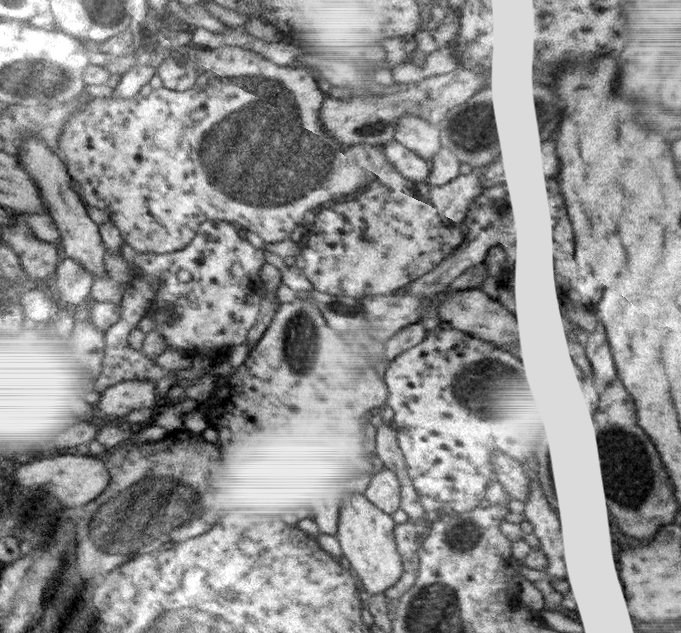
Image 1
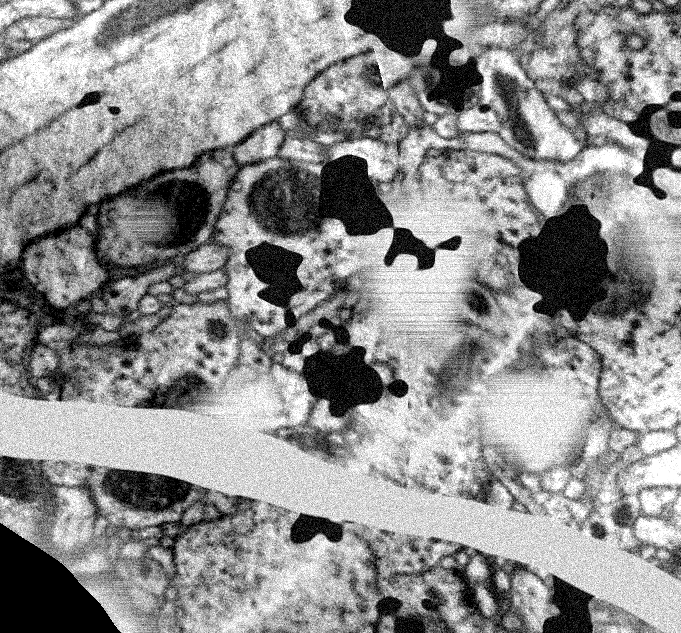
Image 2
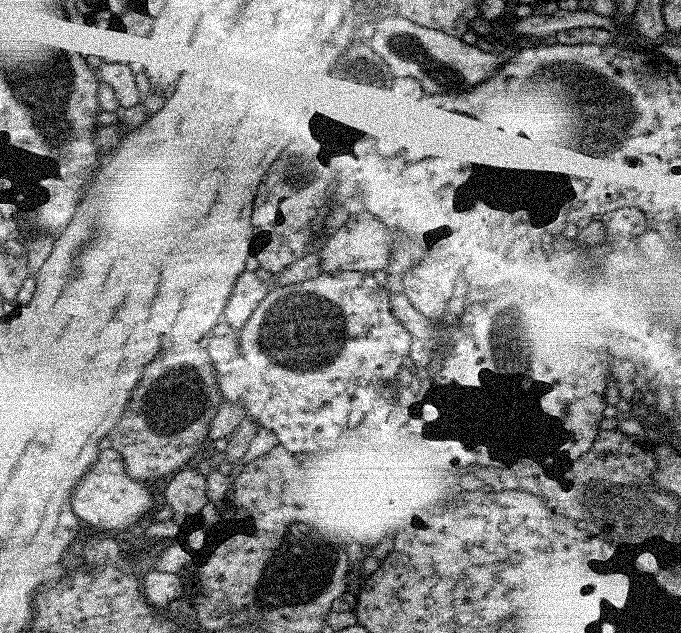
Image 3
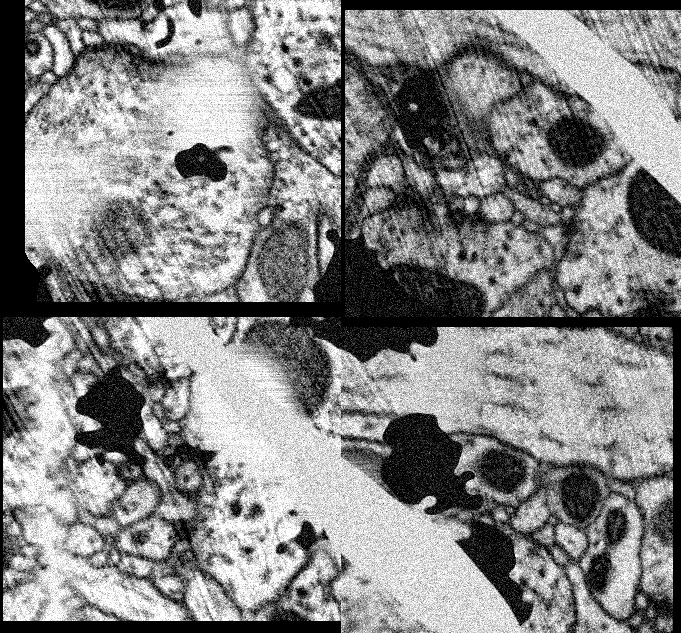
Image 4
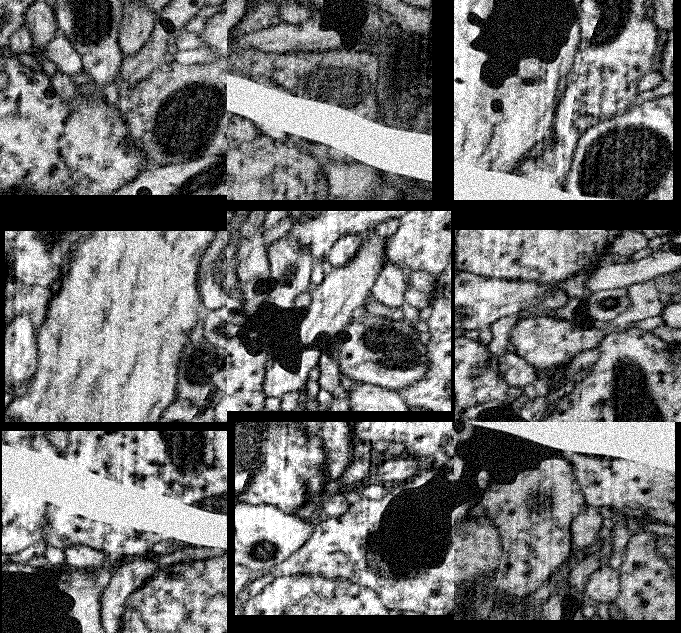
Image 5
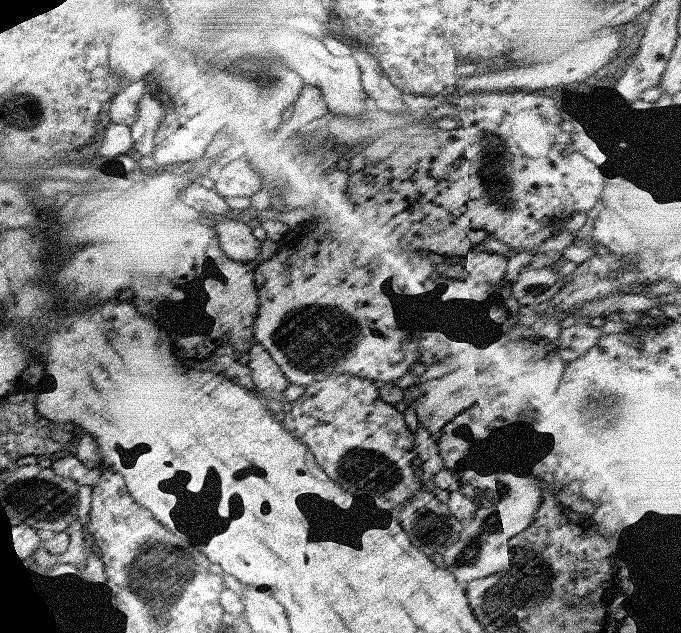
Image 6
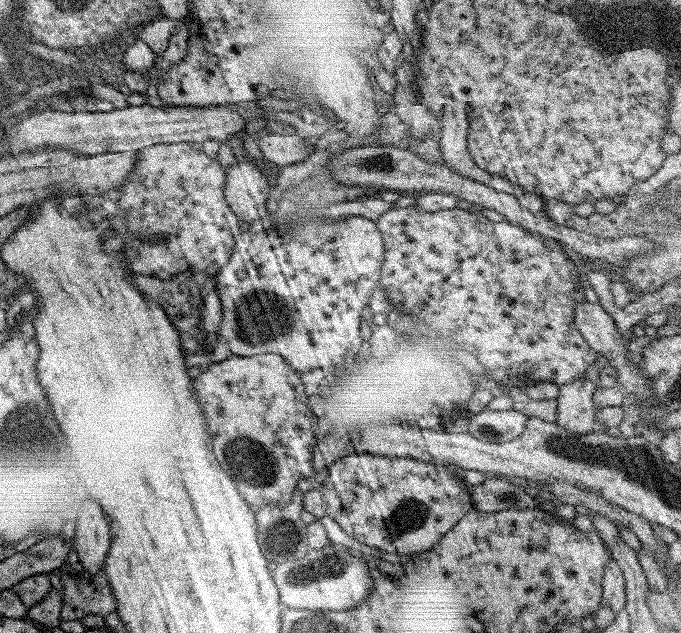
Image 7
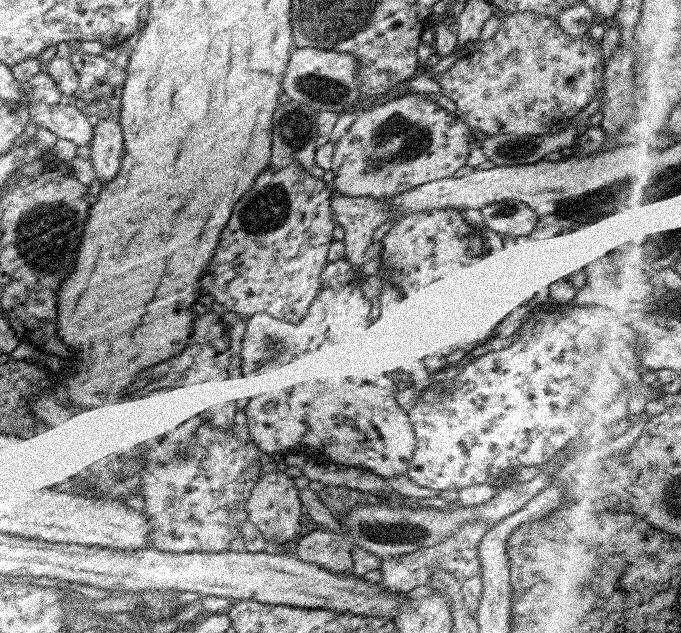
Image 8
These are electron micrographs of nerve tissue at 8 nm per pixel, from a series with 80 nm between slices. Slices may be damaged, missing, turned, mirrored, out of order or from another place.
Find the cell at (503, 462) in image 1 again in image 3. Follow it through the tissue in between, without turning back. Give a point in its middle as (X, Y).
(229, 415)

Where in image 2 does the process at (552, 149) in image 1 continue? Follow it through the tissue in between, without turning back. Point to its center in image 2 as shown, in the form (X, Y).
(402, 96)

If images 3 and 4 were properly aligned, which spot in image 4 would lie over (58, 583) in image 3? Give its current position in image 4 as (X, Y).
(363, 78)

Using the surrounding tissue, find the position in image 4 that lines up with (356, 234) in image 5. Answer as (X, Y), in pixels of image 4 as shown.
(178, 597)

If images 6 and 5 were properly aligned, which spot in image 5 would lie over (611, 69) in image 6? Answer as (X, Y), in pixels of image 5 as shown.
(304, 16)

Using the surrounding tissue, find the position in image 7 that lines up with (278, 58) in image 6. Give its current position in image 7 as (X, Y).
(326, 84)

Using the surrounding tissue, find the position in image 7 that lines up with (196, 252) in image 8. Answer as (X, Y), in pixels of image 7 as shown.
(179, 420)

